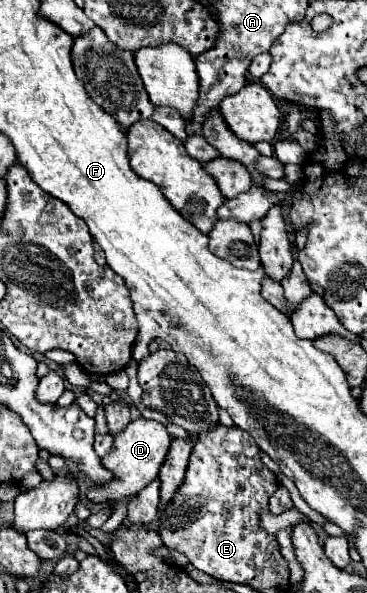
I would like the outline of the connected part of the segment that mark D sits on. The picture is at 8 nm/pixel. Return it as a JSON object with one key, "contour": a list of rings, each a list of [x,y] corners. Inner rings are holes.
{"contour":[[[137,418],[129,422],[125,430],[121,430],[121,434],[113,436],[113,448],[101,458],[101,464],[105,464],[105,468],[109,468],[109,472],[113,472],[117,480],[113,480],[113,484],[99,484],[87,490],[85,498],[93,504],[105,504],[105,502],[119,502],[135,496],[141,488],[145,488],[151,480],[157,478],[159,468],[165,462],[169,444],[171,444],[171,438],[163,424],[147,418]]]}

